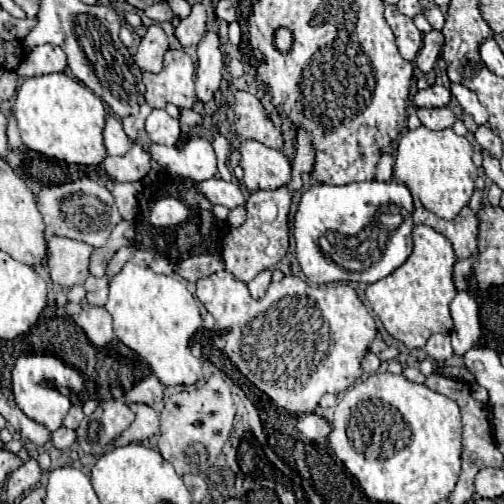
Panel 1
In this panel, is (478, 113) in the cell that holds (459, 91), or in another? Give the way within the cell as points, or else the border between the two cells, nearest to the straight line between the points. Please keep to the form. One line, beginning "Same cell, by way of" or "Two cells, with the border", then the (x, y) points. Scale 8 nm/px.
Same cell, by way of (466, 103)

